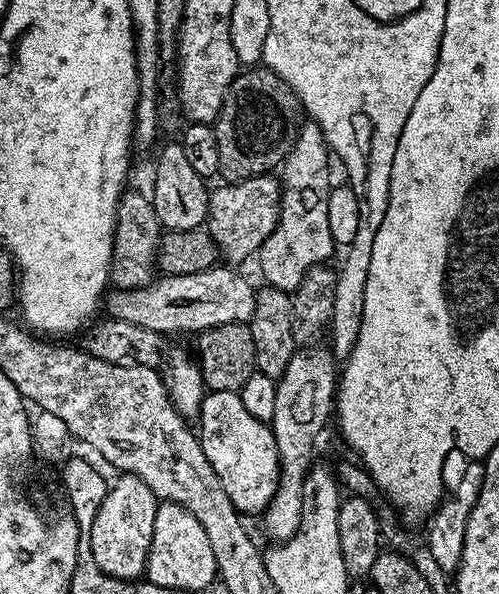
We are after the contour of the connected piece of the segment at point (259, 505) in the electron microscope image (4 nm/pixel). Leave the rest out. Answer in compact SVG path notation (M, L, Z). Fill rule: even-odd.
M232 390L209 391L202 400L198 424L200 424L199 442L204 450L204 456L219 477L224 492L227 493L238 513L243 516L265 513L279 486L279 448L276 447L274 431L267 423L256 420L245 407L241 395Z

